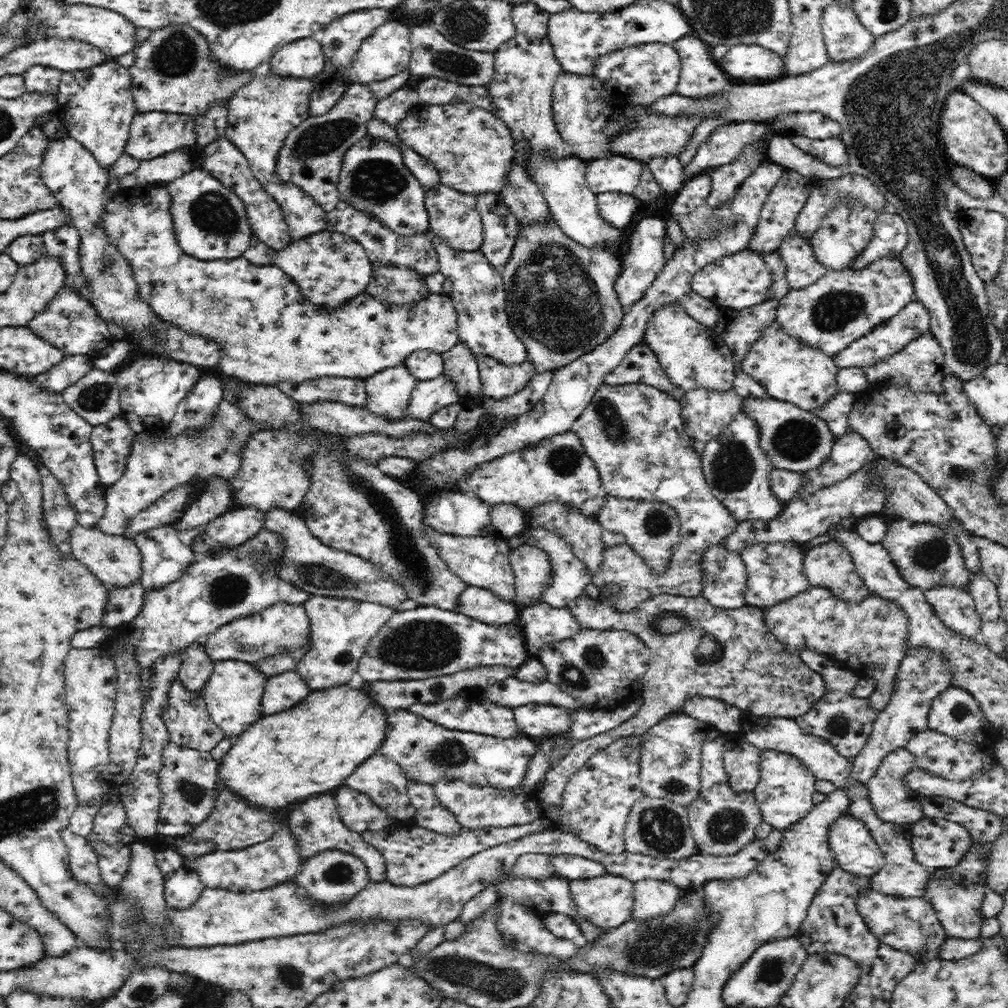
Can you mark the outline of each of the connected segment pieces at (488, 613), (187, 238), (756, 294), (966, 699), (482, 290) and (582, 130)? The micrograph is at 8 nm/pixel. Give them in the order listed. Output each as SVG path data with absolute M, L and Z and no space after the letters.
M468 585L460 596L460 612L488 624L517 622L519 607L516 600L502 599L492 589L474 585Z
M200 166L192 172L162 184L169 194L175 240L183 253L201 260L218 260L243 256L253 239L241 200L214 180Z
M750 248L732 256L724 256L717 263L706 264L690 277L689 285L692 293L710 300L720 309L745 310L759 304L761 296L766 294L771 278L764 261L758 252Z
M958 684L948 687L932 700L927 722L927 727L930 727L931 730L944 732L966 742L976 742L980 740L980 734L986 724L990 723L983 714L983 710L980 709L980 704L976 697L968 689L962 688Z
M428 226L425 232L431 239L432 245L436 250L439 268L444 277L448 277L453 284L453 290L450 294L452 305L458 313L458 332L459 339L468 343L470 350L477 355L490 355L496 357L497 360L505 362L505 364L520 364L526 360L527 348L525 344L518 338L518 335L512 330L510 326L507 313L505 312L506 303L504 300L506 294L504 293L503 278L501 277L501 269L492 266L488 258L481 252L481 250L461 250L460 248L453 248L442 236L435 232L434 228Z
M563 70L553 86L553 122L562 138L568 145L572 145L574 155L586 161L611 154L611 146L599 134L599 128L615 110L606 102L608 94L610 92L604 88L603 82L592 73L571 73Z

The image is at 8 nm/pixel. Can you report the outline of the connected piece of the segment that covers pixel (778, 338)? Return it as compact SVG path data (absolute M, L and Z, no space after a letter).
M778 319L761 328L757 339L740 357L740 373L764 385L770 396L776 400L789 402L803 409L814 410L828 397L838 392L833 357L824 349L810 345L800 336L792 335L784 329Z

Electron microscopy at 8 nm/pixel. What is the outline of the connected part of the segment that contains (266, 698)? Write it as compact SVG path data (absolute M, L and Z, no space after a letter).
M296 670L268 679L261 694L260 716L268 717L296 705L309 691Z

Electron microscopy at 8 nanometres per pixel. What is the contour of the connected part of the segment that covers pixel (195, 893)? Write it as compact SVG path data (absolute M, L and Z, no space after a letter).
M182 866L165 879L166 902L172 907L186 908L195 902L204 887L196 870Z

